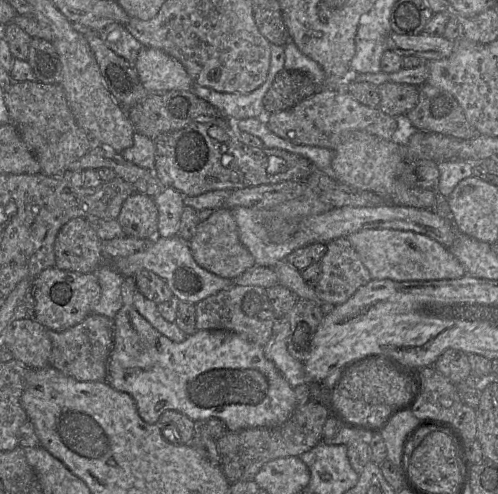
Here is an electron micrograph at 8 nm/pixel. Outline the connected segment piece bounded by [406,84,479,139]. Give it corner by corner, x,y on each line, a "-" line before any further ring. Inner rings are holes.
429,84
419,87
417,106
406,114
417,131
470,139
479,135
453,95

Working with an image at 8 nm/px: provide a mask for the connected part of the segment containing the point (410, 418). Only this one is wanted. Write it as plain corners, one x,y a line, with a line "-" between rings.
411,410
395,415
382,432
382,438
387,449
387,459
399,469
402,466
402,450
406,437
418,426
424,424
424,419
418,419

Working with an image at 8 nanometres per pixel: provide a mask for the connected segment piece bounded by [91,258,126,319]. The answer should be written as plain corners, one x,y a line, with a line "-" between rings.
105,258
107,262
103,263
96,271
101,287
101,296
91,313
114,319
124,305
121,288
126,277
111,267
109,264
111,259
113,258

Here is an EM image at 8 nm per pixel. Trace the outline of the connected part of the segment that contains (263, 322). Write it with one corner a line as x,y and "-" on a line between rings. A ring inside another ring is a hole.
235,285
205,298
195,305
196,331
219,330
233,332
260,347
265,347
273,335
276,316
267,296
260,286

